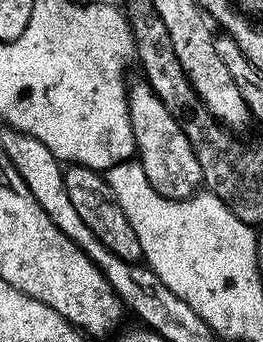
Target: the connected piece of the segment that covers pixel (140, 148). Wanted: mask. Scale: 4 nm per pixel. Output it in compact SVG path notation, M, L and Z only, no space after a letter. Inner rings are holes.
M140 82L129 88L129 113L135 156L146 172L147 182L163 198L181 200L193 196L203 184L199 160L179 122L150 84Z

